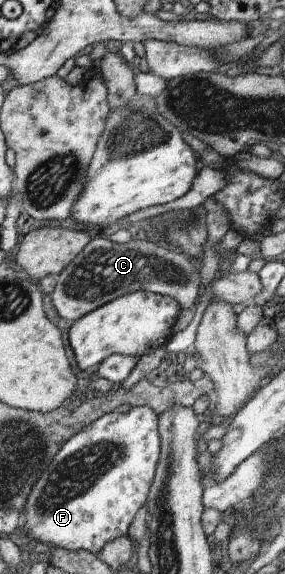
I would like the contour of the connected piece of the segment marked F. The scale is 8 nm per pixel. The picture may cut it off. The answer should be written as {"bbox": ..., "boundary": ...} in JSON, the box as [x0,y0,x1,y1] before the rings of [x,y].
{"bbox":[20,406,160,556],"boundary":[[[133,406],[127,413],[113,410],[102,415],[68,439],[51,459],[25,501],[23,513],[20,513],[20,530],[47,548],[89,551],[96,556],[105,543],[117,537],[129,537],[129,527],[149,497],[160,455],[159,417],[153,409]]]}

